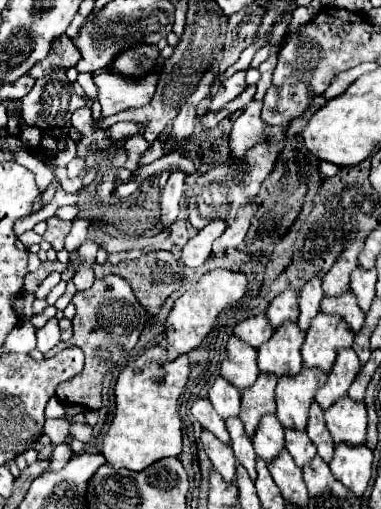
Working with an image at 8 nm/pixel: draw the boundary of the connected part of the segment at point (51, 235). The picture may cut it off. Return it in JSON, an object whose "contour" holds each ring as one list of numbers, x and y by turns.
{"contour":[[49,218,47,220,47,232,43,234,43,240,47,240,53,250,61,250,63,248,63,240,71,230,71,222,65,222,61,218]]}

